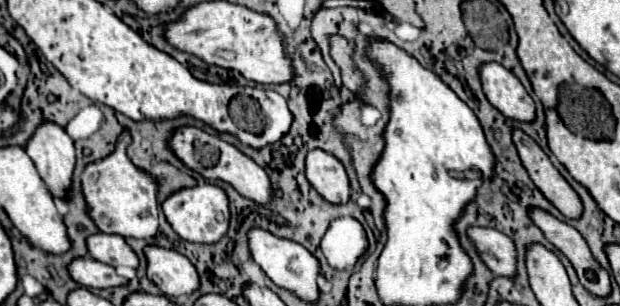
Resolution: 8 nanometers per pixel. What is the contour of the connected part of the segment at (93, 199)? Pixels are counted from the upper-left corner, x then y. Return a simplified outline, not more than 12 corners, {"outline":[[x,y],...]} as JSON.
{"outline":[[126,147],[80,175],[88,217],[102,233],[150,239],[154,179]]}

